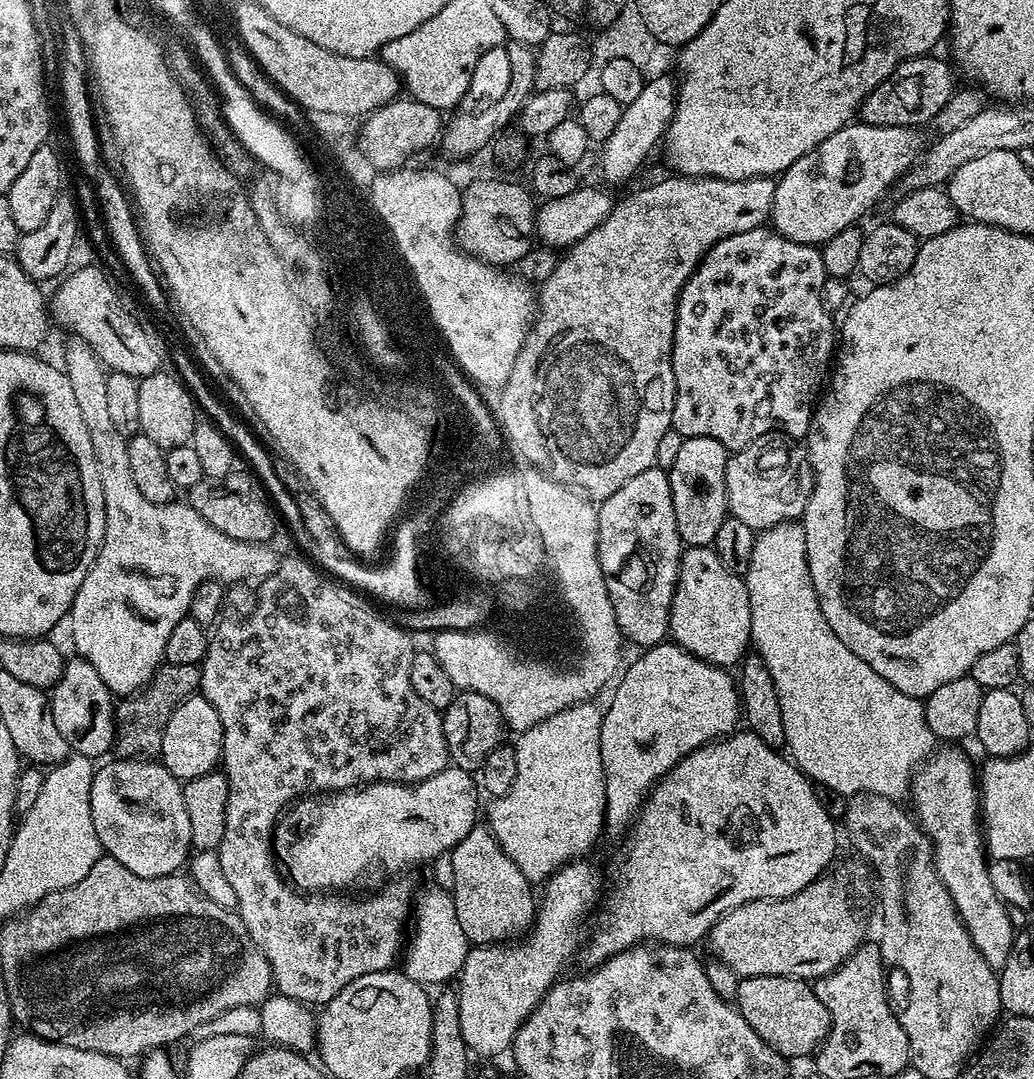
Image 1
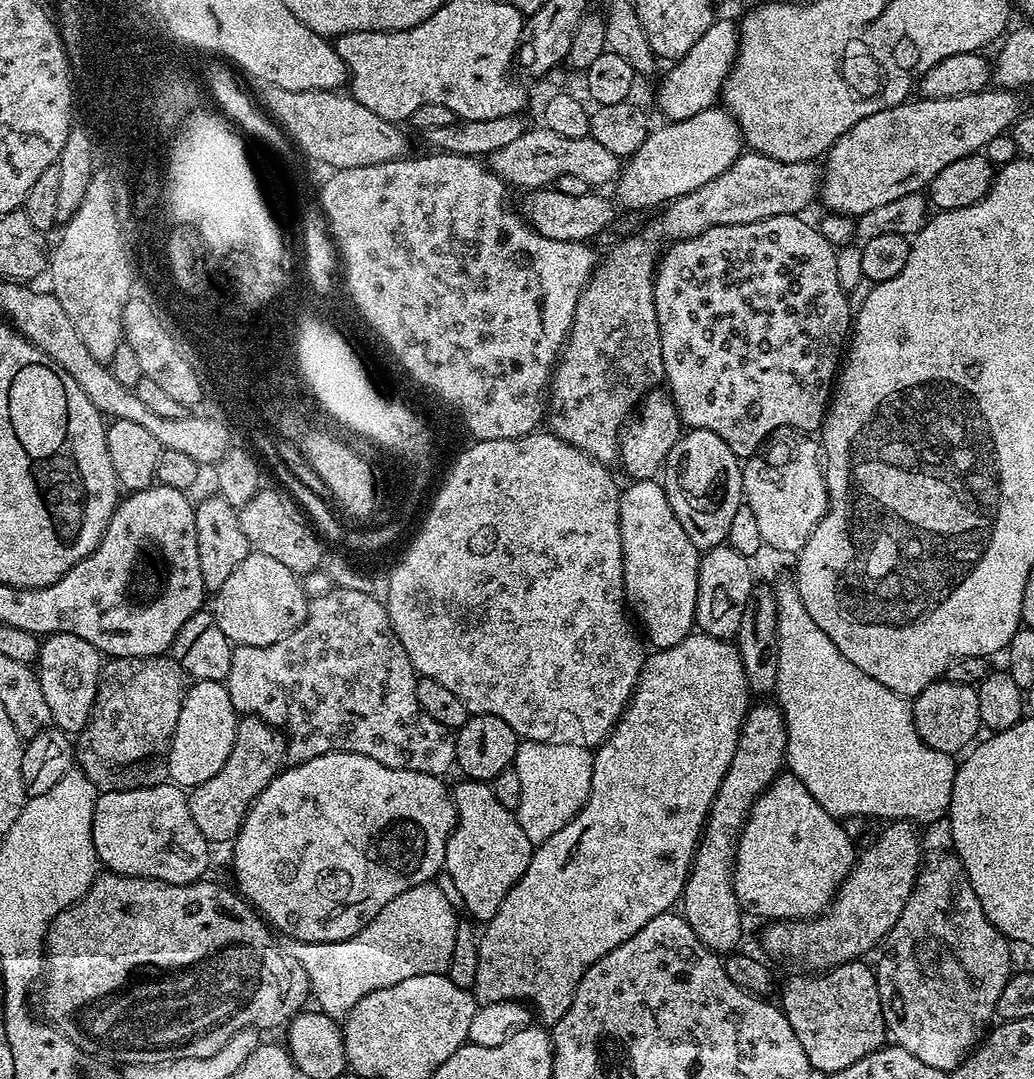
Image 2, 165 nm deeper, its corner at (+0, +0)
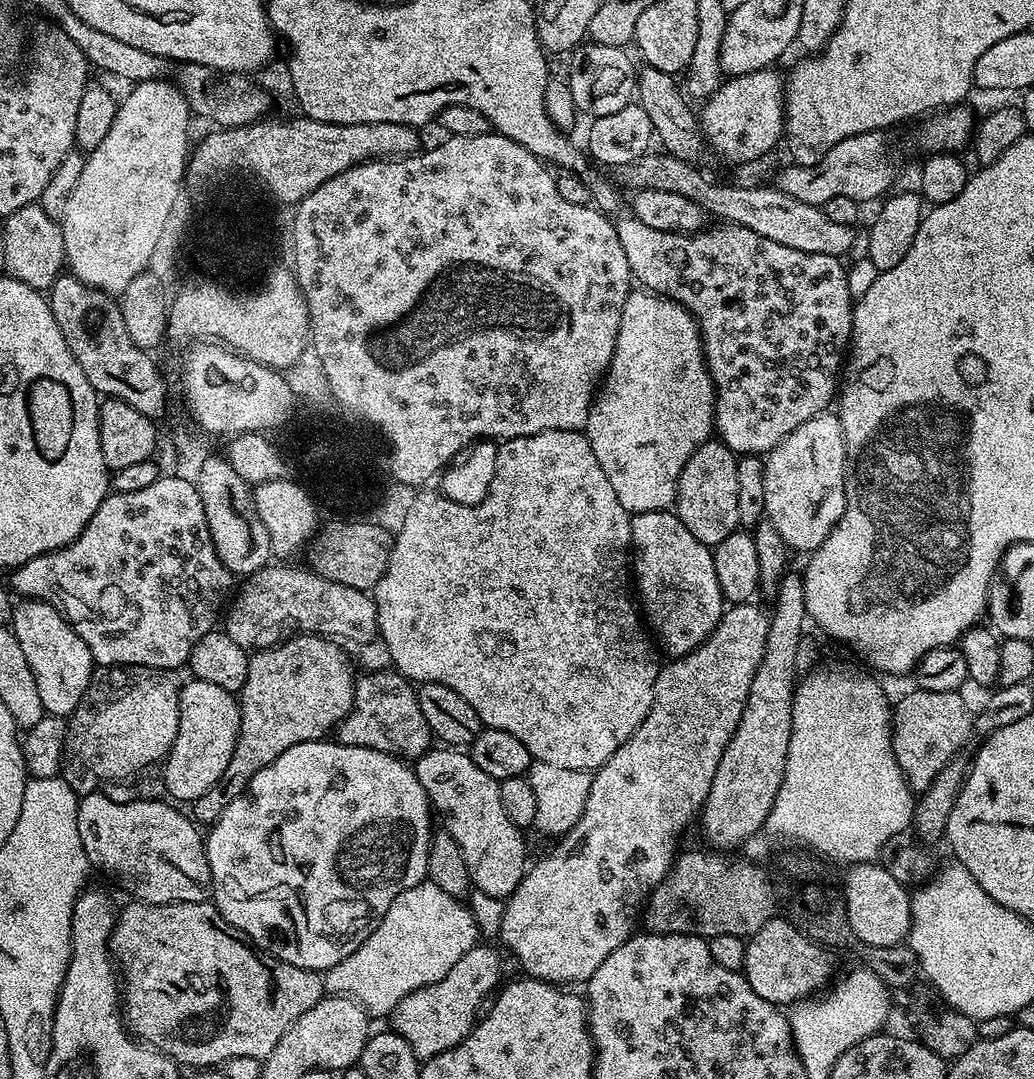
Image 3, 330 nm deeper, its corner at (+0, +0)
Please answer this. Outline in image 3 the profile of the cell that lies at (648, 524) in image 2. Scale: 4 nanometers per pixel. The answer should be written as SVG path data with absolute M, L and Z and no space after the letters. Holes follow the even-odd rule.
M672 510L635 513L632 516L632 548L634 549L634 588L650 628L652 623L651 631L659 647L663 651L665 648L669 652L667 655L672 658L690 654L707 636L712 635L712 631L716 629L726 611L726 601L718 586L718 574L714 574L712 548L698 542L698 538L694 538L690 530L686 530L680 517Z

